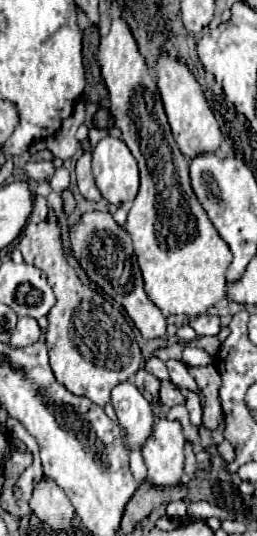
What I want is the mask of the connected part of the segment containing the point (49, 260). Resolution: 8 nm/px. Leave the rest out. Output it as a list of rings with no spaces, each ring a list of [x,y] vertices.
[[[29,223],[21,235],[19,251],[27,263],[39,267],[55,293],[55,305],[47,315],[49,327],[45,331],[51,369],[59,383],[63,383],[73,395],[87,397],[97,405],[109,403],[109,393],[117,383],[135,375],[141,361],[141,351],[135,341],[135,333],[127,319],[105,297],[83,285],[71,265],[65,259],[61,227],[57,223]]]

